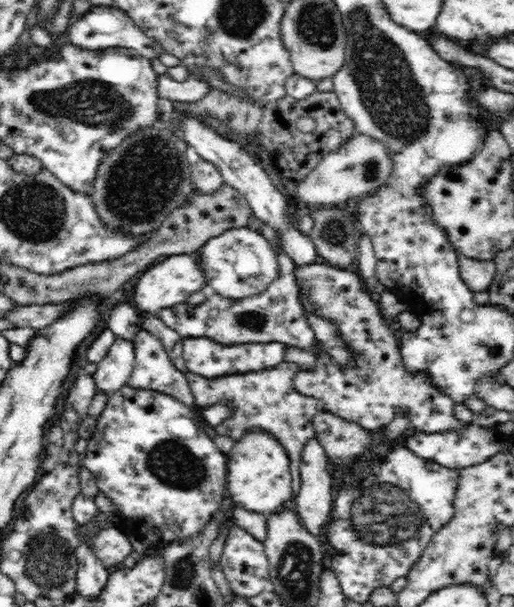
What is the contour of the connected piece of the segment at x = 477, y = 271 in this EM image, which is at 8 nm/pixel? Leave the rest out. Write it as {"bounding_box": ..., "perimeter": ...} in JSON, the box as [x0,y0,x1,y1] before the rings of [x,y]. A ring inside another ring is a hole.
{"bounding_box":[459,258,496,292],"perimeter":[[[459,258],[459,273],[464,284],[473,292],[486,291],[496,274],[495,261]]]}

